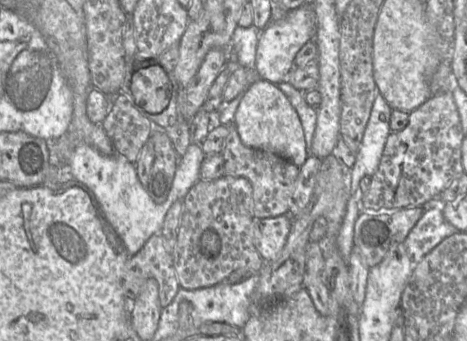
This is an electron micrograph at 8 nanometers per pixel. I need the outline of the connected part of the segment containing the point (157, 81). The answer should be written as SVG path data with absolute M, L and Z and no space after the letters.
M159 65L139 69L132 77L133 99L136 105L150 114L159 114L167 108L172 88L167 72Z

